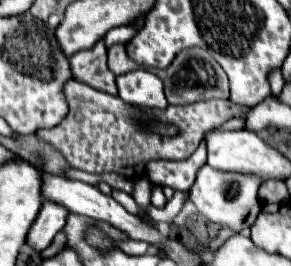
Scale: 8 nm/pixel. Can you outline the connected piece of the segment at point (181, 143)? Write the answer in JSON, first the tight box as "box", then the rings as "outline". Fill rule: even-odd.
{"box":[37,78,251,180],"outline":[[[75,78],[65,82],[63,94],[69,104],[67,116],[55,128],[37,130],[37,138],[57,148],[73,168],[91,174],[117,172],[127,180],[143,178],[145,166],[151,160],[187,160],[209,130],[221,126],[229,118],[247,118],[251,110],[249,106],[231,100],[203,100],[187,106],[167,106],[165,110],[141,108],[123,102],[119,96],[95,90]],[[151,122],[173,124],[179,132],[175,136],[161,136],[159,132],[145,128]]]}

